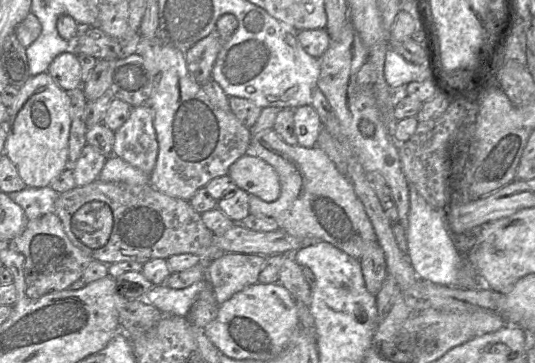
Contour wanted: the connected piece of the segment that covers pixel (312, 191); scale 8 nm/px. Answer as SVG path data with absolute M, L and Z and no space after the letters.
M273 129L251 136L247 155L256 156L277 172L281 195L274 202L264 202L249 194L250 213L277 221L280 229L296 237L314 237L332 244L360 259L367 247L377 240L374 227L347 176L341 174L328 155L318 147L287 144Z

